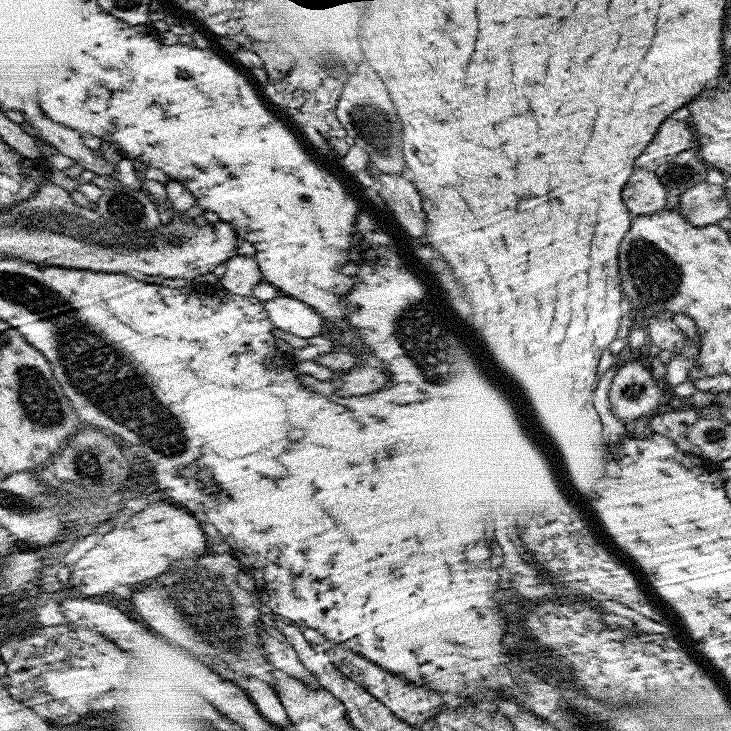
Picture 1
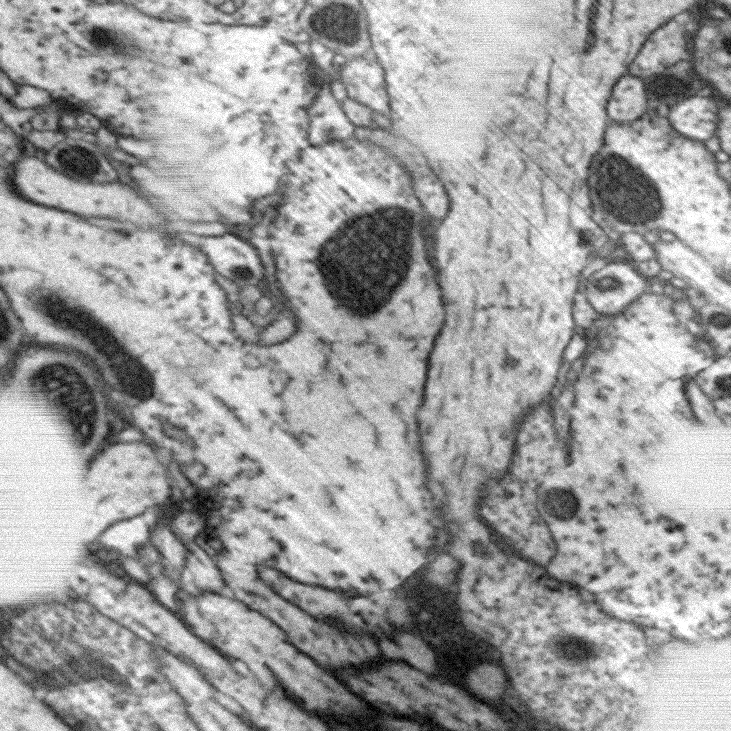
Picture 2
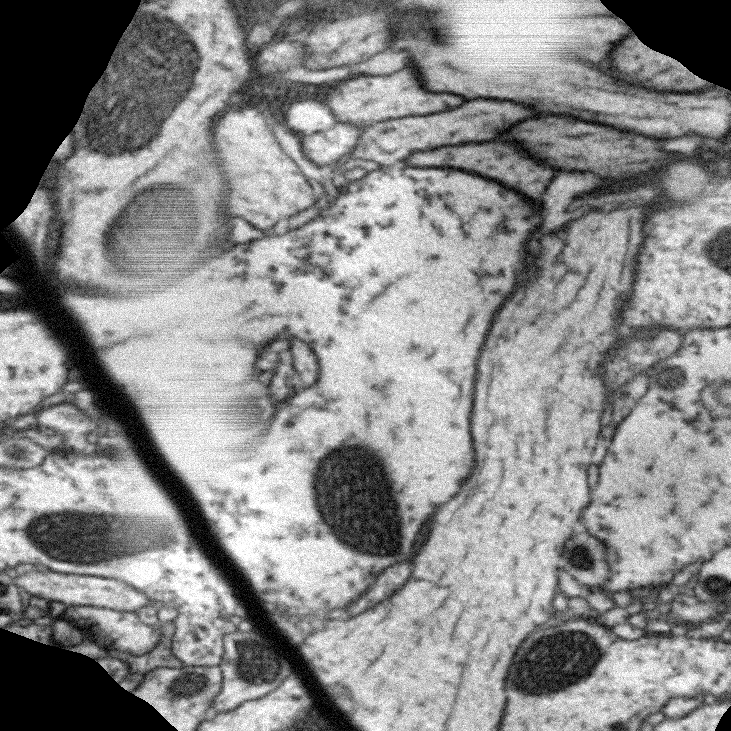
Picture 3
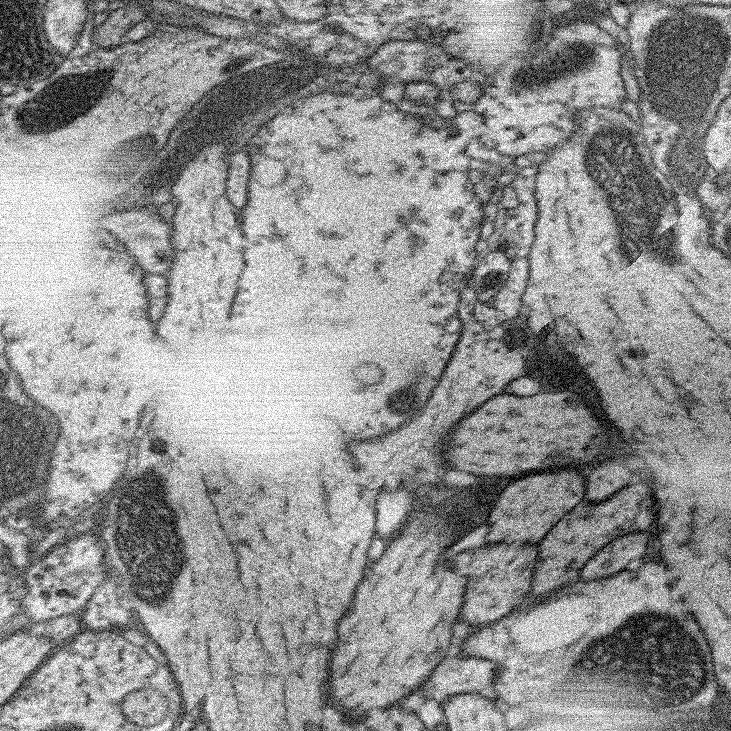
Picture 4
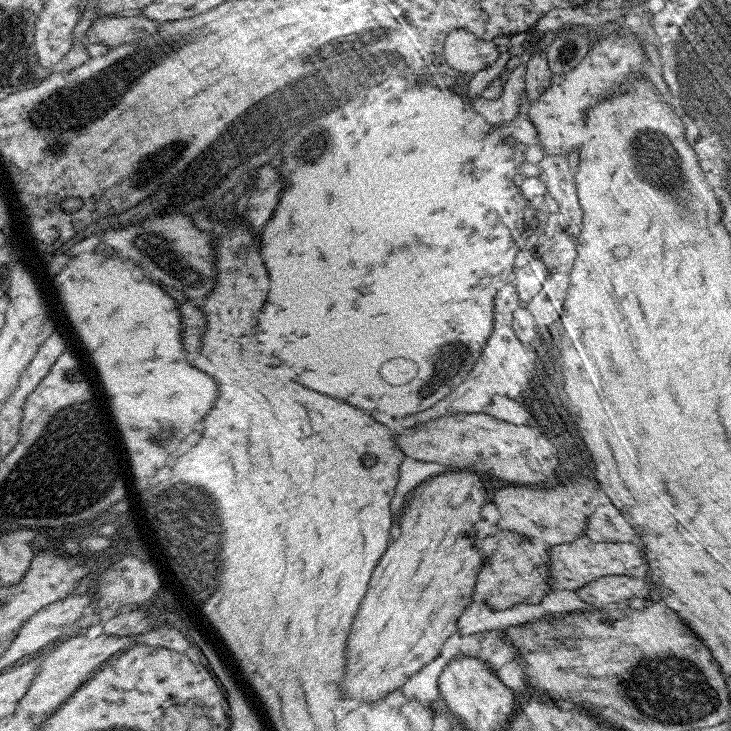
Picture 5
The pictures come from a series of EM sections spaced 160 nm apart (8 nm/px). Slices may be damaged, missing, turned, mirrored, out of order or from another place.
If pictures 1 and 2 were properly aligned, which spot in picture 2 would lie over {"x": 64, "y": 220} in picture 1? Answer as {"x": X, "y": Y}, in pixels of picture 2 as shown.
{"x": 16, "y": 164}

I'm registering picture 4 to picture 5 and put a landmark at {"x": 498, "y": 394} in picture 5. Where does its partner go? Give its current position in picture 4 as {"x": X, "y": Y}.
{"x": 496, "y": 373}

